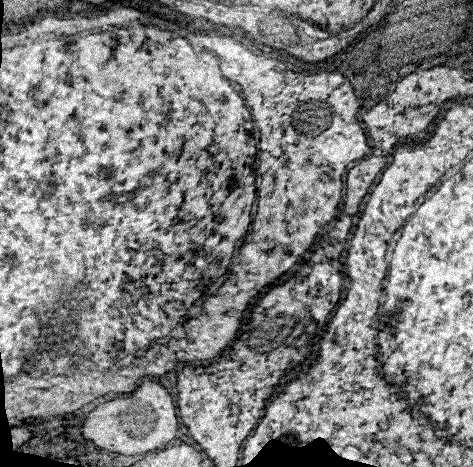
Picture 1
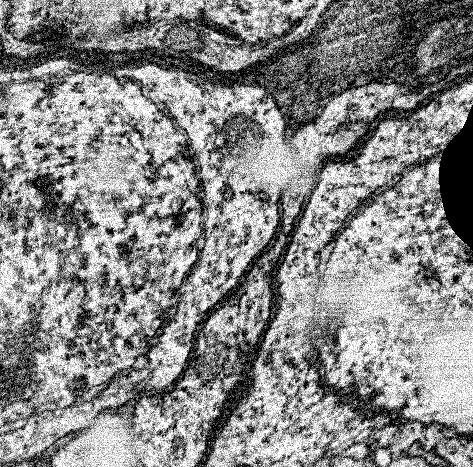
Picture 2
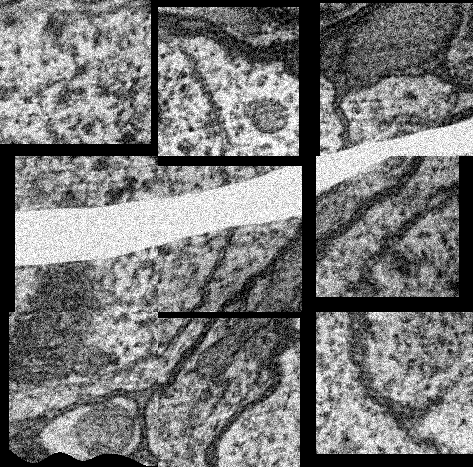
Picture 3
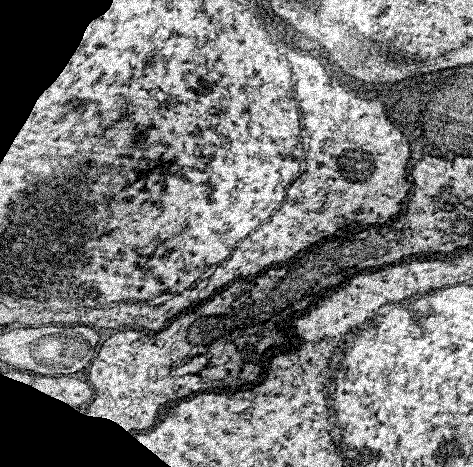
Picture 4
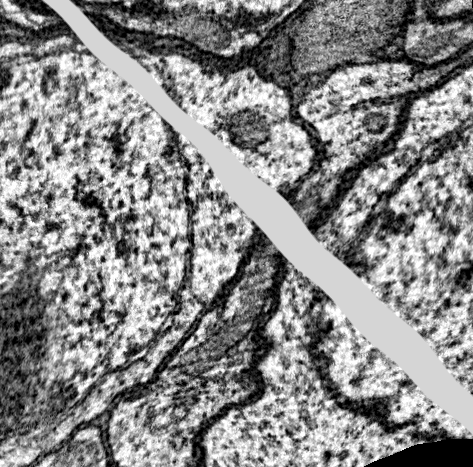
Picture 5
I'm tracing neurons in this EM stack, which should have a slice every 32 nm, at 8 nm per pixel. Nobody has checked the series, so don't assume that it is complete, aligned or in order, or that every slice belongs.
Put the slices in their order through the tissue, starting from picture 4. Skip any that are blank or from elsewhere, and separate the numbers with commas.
4, 3, 5, 1, 2

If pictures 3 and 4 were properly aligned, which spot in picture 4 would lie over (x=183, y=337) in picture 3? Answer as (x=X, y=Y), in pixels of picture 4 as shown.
(x=193, y=291)

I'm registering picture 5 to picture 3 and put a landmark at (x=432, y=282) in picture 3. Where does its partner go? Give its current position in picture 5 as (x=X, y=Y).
(x=429, y=232)

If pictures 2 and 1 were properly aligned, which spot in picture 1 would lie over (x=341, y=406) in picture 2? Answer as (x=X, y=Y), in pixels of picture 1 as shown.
(x=392, y=400)

